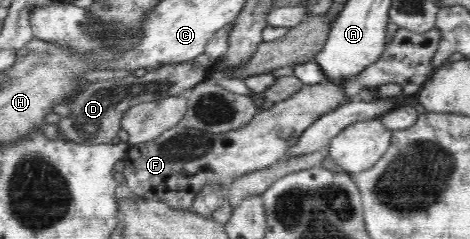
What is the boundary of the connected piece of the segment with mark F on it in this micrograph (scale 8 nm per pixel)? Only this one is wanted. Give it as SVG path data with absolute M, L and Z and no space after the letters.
M326 80L321 84L304 85L291 98L274 103L271 108L262 112L259 110L247 126L237 130L213 134L213 132L204 129L189 128L183 123L177 124L149 142L129 146L126 155L122 158L124 162L124 171L122 173L126 178L125 184L133 194L141 196L142 199L149 200L150 197L156 197L157 200L163 200L165 204L171 205L173 209L190 210L195 196L207 184L208 186L228 188L239 176L261 168L267 168L275 162L283 160L287 149L297 142L298 136L306 128L309 128L313 122L324 114L335 110L347 101L349 100L346 100L342 86L338 82Z

